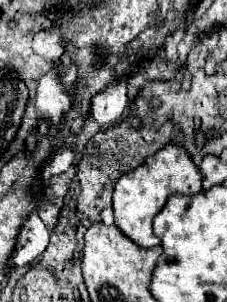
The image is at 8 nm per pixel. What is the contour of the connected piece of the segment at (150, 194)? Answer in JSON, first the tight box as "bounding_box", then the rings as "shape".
{"bounding_box":[112,145,202,249],"shape":[[[166,145],[164,149],[148,157],[140,167],[124,173],[114,185],[112,201],[114,201],[116,227],[140,247],[146,249],[156,247],[160,245],[160,239],[152,231],[152,221],[158,215],[158,211],[164,207],[166,199],[174,193],[190,197],[200,191],[202,191],[202,175],[198,167],[192,163],[192,159],[188,157],[188,153],[178,145]]]}

